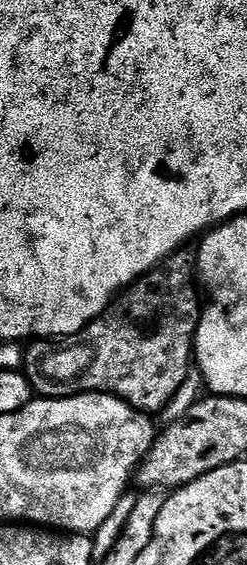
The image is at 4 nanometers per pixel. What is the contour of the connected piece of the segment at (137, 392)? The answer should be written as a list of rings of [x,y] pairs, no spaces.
[[[153,277],[142,278],[139,285],[147,291],[128,290],[123,295],[125,307],[114,302],[108,314],[93,323],[93,331],[97,331],[97,359],[89,367],[80,368],[67,387],[73,393],[115,392],[126,403],[154,413],[167,406],[189,379],[189,366],[192,368],[195,363],[197,322],[203,303],[197,300],[193,287],[157,290]]]

